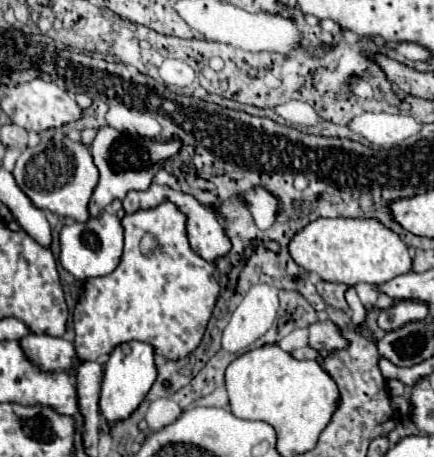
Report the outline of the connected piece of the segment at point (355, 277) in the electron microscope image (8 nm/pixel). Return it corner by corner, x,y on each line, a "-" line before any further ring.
317,219
293,237
289,243
289,253
305,271
317,273
325,281
343,283
349,287
357,283
379,285
397,275
409,273
413,267
409,247
379,219

